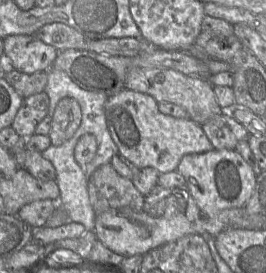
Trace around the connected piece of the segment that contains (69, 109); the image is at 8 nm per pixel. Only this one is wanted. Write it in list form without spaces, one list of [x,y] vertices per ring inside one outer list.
[[[70,97],[61,99],[51,119],[51,130],[48,135],[51,144],[59,146],[69,140],[78,129],[81,118],[81,107],[77,100]]]

